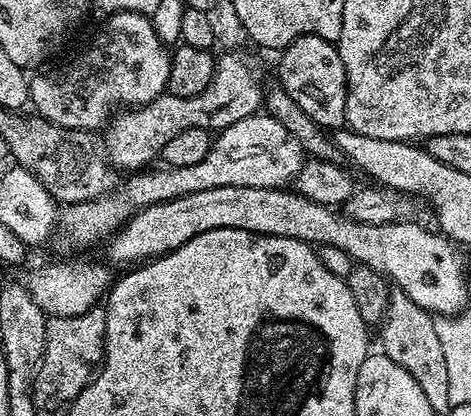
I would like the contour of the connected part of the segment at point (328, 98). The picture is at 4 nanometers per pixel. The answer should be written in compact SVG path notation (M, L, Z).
M316 35L297 37L281 50L278 61L277 84L317 125L327 131L341 129L346 125L346 72L335 42L325 41Z

